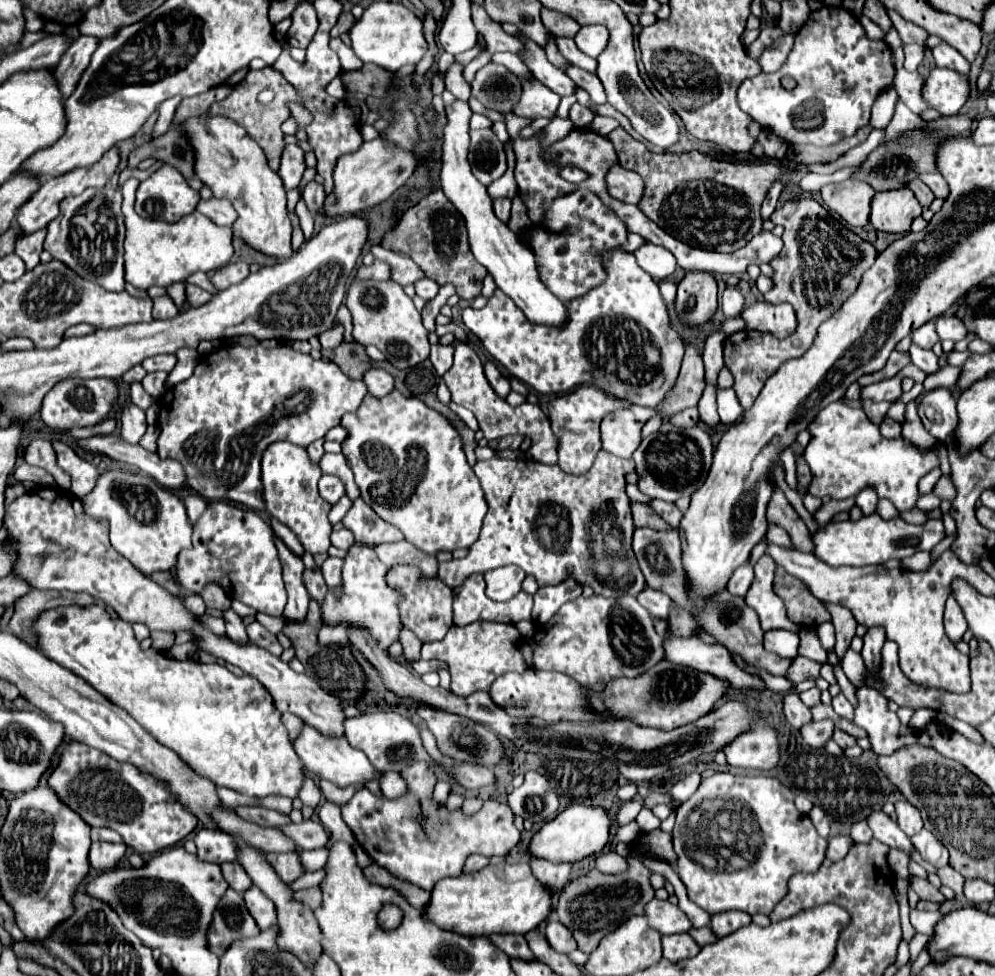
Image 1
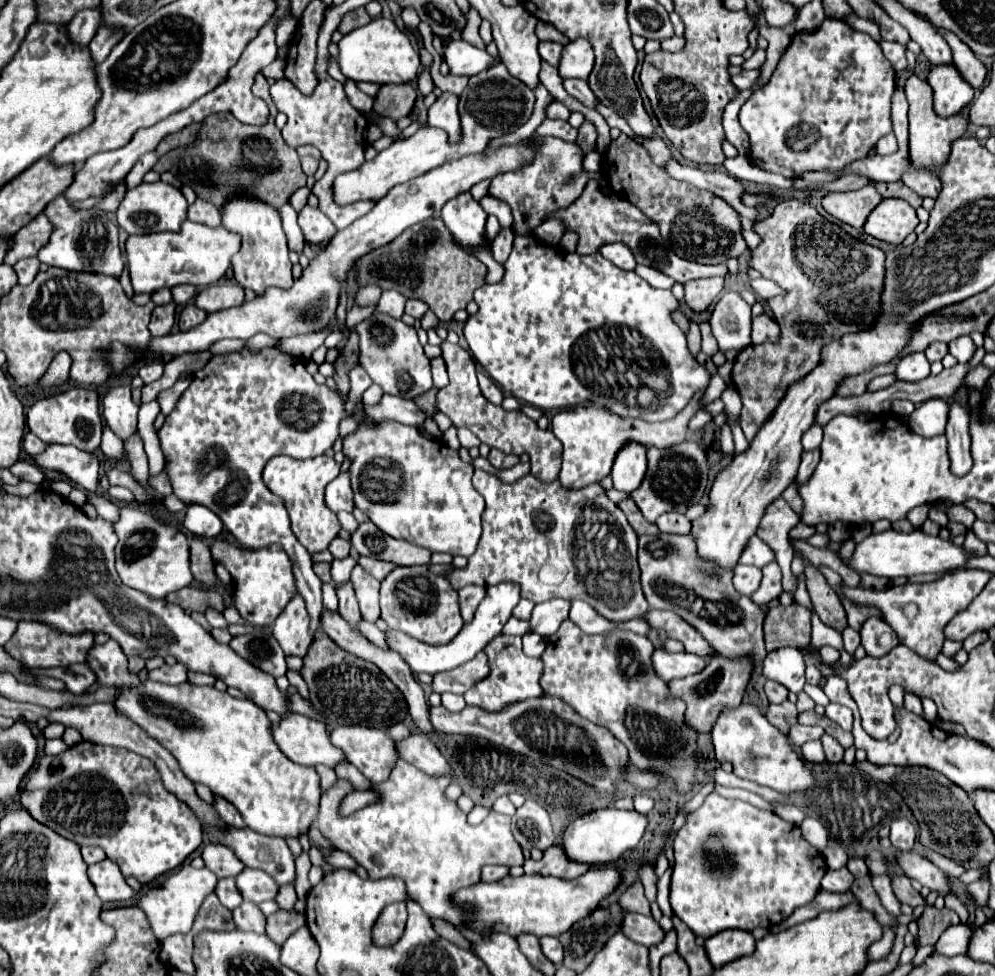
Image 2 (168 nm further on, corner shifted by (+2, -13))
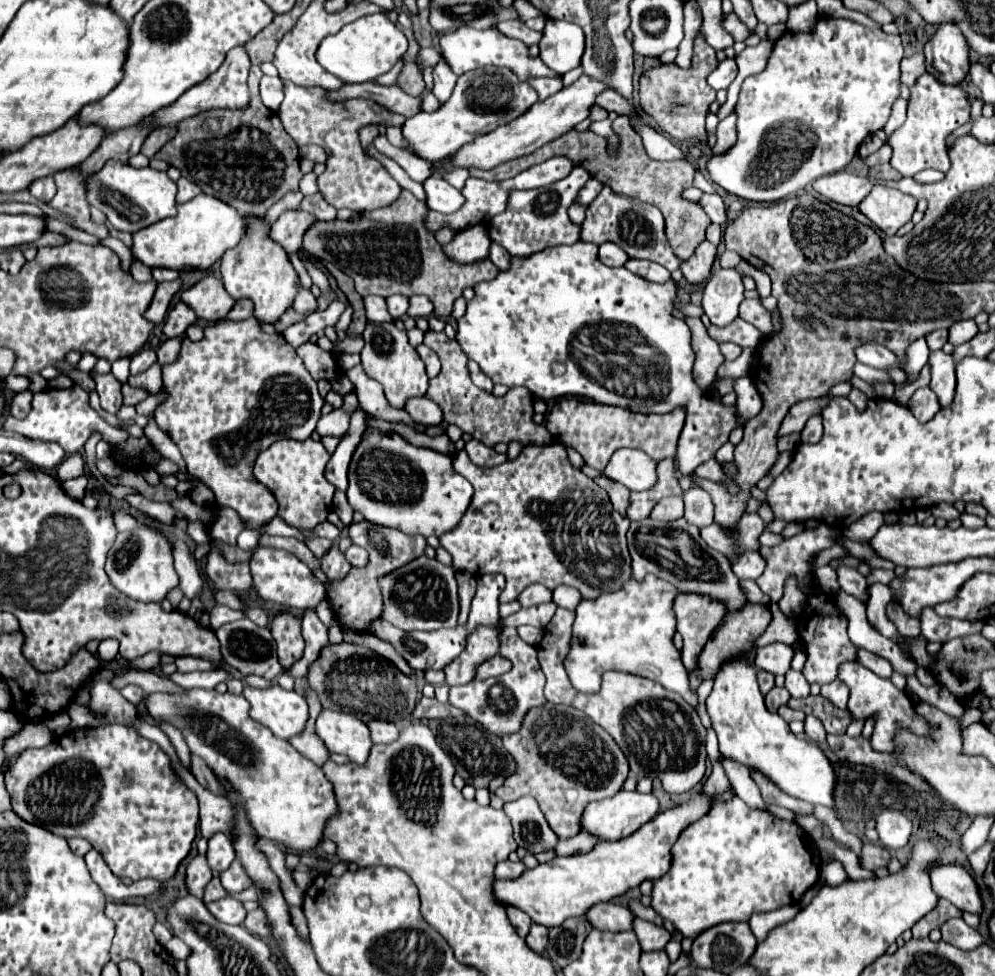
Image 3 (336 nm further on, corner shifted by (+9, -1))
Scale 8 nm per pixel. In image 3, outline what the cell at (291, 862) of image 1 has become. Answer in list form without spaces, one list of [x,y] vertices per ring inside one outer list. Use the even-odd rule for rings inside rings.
[[[234,860],[230,864],[228,870],[224,870],[220,874],[220,880],[222,880],[222,886],[230,892],[230,894],[238,894],[246,888],[250,888],[250,876],[246,876],[246,870],[242,870],[242,864],[240,860]]]

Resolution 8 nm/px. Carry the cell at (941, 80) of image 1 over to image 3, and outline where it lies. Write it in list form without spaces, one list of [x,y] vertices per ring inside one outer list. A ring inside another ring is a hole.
[[[944,24],[924,46],[926,72],[934,74],[940,84],[962,84],[968,76],[968,44],[954,24]]]

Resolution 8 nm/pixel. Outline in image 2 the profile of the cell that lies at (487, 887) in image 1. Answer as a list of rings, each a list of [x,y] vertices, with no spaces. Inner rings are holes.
[[[613,866],[591,868],[589,872],[573,878],[553,878],[553,876],[521,876],[505,878],[499,882],[479,882],[471,888],[463,888],[455,894],[459,906],[473,906],[473,928],[479,932],[505,932],[511,936],[535,934],[535,936],[561,936],[573,924],[589,916],[603,898],[607,898],[621,884],[621,874]]]

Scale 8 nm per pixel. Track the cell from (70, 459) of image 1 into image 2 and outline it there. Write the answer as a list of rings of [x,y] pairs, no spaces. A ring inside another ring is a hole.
[[[93,496],[87,500],[89,504],[93,504],[97,508],[97,516],[112,523],[119,519],[119,508],[111,500],[103,498],[103,496]]]

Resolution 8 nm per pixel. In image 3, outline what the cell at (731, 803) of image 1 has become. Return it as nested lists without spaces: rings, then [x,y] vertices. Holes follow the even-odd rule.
[[[740,798],[714,800],[710,810],[690,824],[672,846],[672,864],[662,880],[654,882],[652,908],[668,918],[684,936],[696,938],[706,928],[740,920],[746,922],[752,912],[770,912],[788,904],[798,904],[802,894],[820,878],[818,848],[810,848],[810,838],[792,822],[774,816],[772,812],[752,810]]]

